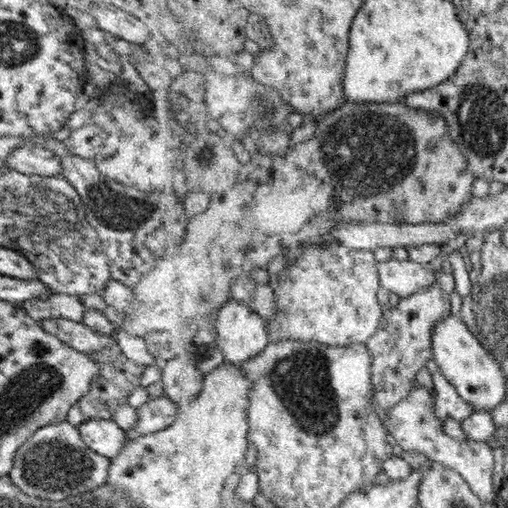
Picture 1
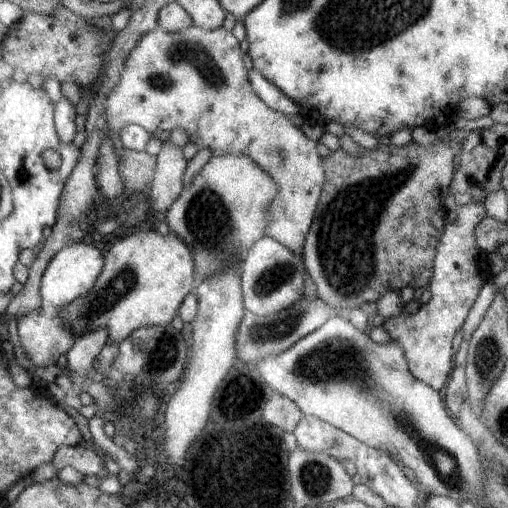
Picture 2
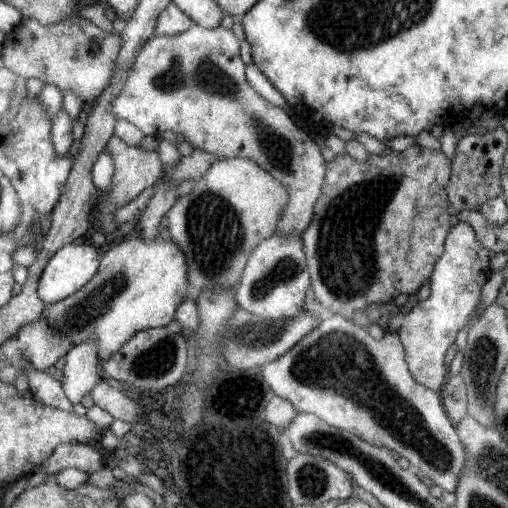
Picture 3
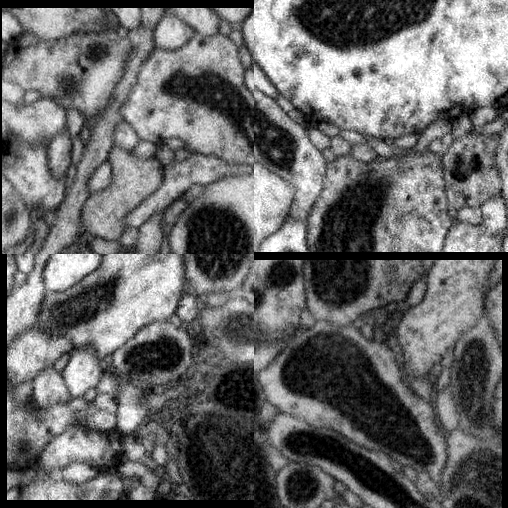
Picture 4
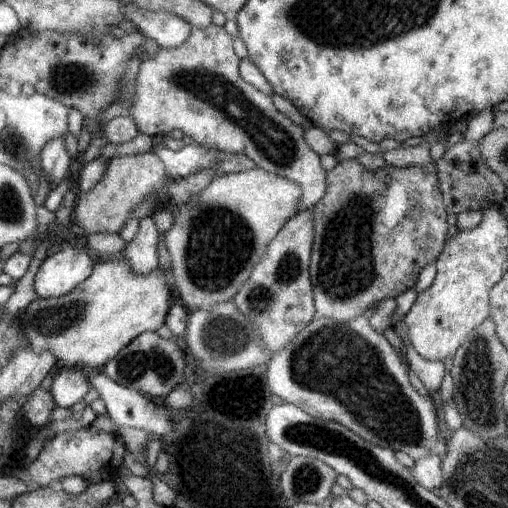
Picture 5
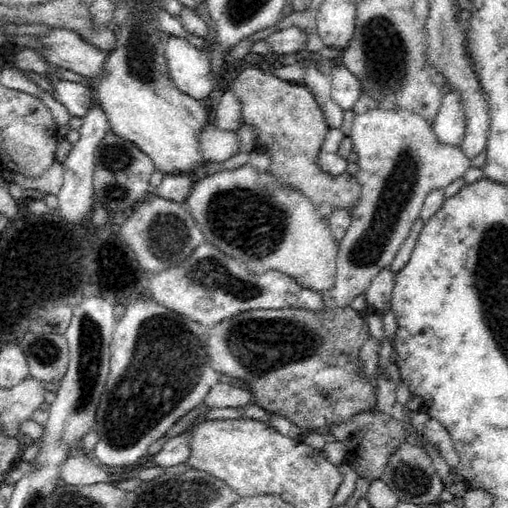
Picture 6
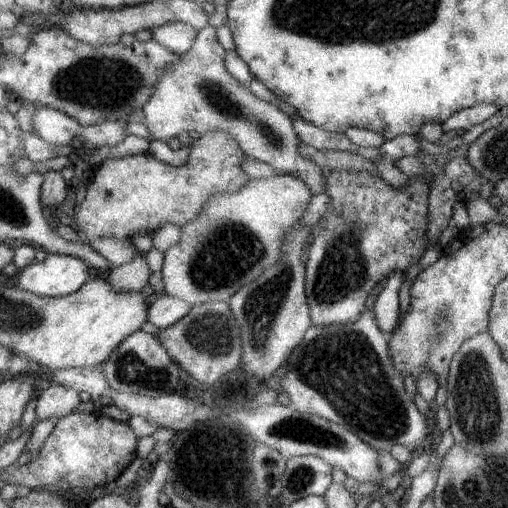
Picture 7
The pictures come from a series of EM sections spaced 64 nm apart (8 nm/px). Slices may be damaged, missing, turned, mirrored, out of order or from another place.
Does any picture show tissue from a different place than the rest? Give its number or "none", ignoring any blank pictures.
1

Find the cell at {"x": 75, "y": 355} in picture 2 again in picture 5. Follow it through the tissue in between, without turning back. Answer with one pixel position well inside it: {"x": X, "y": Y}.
{"x": 70, "y": 384}

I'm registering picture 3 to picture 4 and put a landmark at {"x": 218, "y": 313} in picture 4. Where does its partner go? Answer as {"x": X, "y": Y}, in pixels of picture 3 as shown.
{"x": 212, "y": 321}

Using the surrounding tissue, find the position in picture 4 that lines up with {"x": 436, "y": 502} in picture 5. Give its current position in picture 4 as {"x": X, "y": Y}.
{"x": 429, "y": 507}

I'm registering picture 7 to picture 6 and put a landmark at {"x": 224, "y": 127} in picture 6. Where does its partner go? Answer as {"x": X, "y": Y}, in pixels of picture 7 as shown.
{"x": 123, "y": 255}

